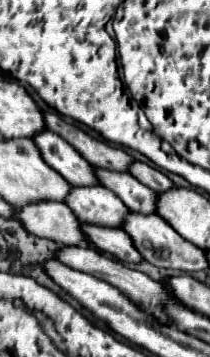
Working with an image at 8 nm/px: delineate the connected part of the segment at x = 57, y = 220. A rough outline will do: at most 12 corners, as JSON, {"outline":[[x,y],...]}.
{"outline":[[61,202],[19,208],[35,236],[89,246],[75,212]]}

